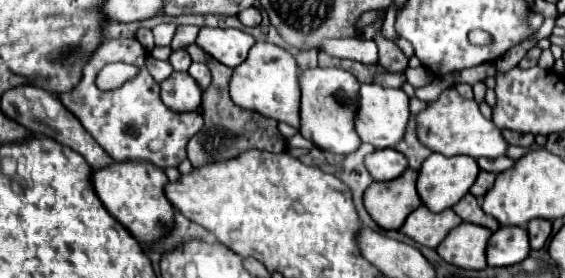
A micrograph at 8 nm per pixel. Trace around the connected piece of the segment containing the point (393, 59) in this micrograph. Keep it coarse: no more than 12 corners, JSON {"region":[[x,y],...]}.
{"region":[[374,37],[382,51],[378,63],[390,73],[402,73],[408,57],[394,41]]}

